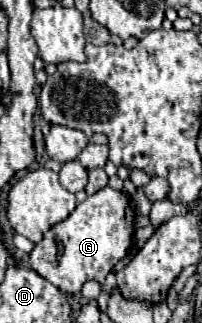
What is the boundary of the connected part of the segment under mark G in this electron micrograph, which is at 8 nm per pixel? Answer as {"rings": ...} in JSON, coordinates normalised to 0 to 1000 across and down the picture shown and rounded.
{"rings":[[[530,573],[470,604],[441,604],[411,628],[391,628],[322,684],[262,697],[213,728],[213,740],[173,752],[124,820],[193,845],[243,876],[262,876],[302,907],[381,913],[401,907],[411,876],[450,864],[490,876],[520,870],[559,820],[589,802],[609,802],[649,771],[658,721],[668,721],[668,653],[639,635],[639,610]]]}

